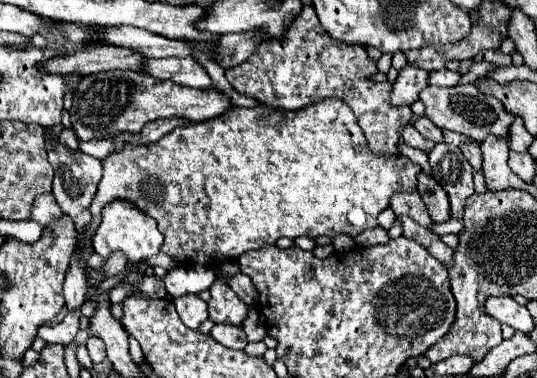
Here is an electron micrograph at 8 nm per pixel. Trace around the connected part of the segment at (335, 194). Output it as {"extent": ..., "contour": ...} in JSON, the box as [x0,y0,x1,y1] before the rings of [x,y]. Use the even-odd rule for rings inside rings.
{"extent":[78,98,422,280],"contour":[[[340,98],[318,100],[308,108],[300,108],[300,112],[284,112],[262,104],[254,108],[236,106],[216,120],[176,128],[148,146],[126,144],[122,152],[108,154],[102,160],[102,168],[104,174],[90,204],[92,222],[84,230],[78,250],[78,258],[86,264],[86,280],[90,278],[88,258],[94,254],[92,236],[100,224],[100,210],[114,200],[132,202],[158,222],[158,230],[164,234],[160,252],[168,254],[174,262],[204,262],[208,267],[216,263],[218,268],[224,260],[236,260],[244,252],[258,250],[264,242],[276,244],[282,236],[358,236],[366,229],[376,228],[376,216],[390,206],[392,194],[414,190],[416,174],[422,170],[406,156],[380,156],[370,152],[354,112]],[[260,118],[268,118],[268,126],[260,126]]]}

